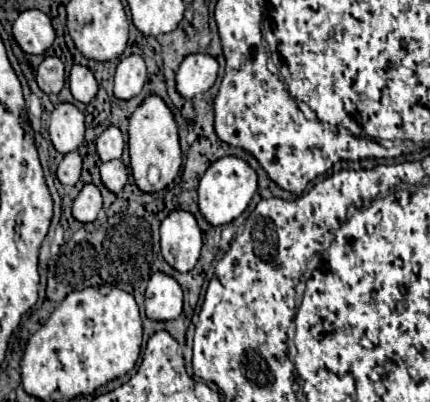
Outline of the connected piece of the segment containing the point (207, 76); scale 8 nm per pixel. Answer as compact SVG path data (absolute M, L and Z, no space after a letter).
M207 53L187 55L177 71L177 91L185 99L193 99L197 93L205 93L215 83L217 69L217 59Z

